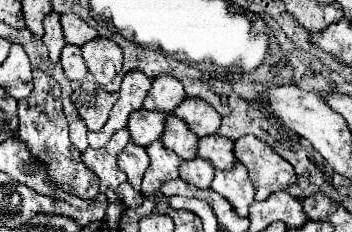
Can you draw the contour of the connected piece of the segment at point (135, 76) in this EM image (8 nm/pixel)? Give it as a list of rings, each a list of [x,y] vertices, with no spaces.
[[[139,70],[127,72],[123,82],[121,82],[119,100],[115,102],[105,128],[99,132],[87,132],[89,146],[91,148],[103,148],[117,130],[125,128],[129,114],[143,106],[143,100],[147,96],[149,88],[151,88],[151,78],[147,78],[143,72],[139,72]]]

